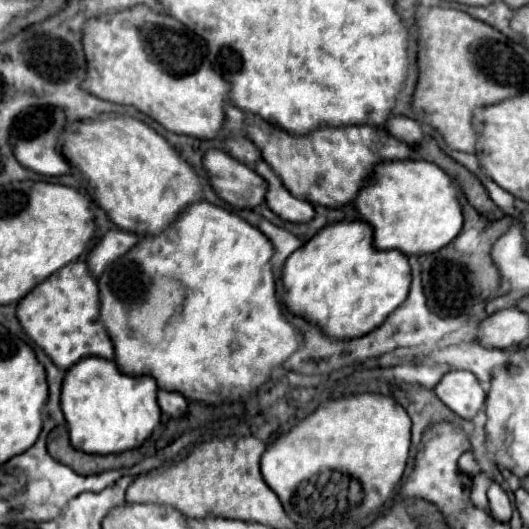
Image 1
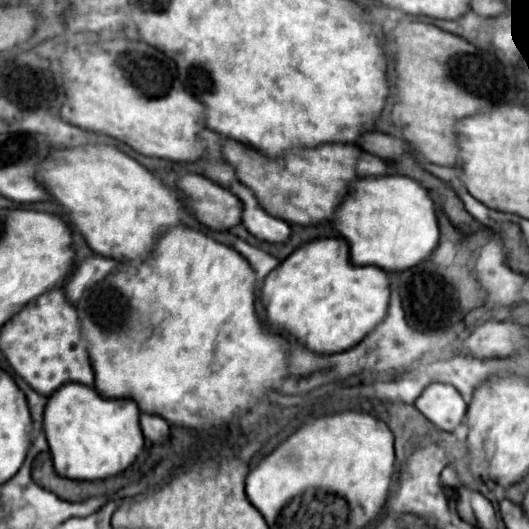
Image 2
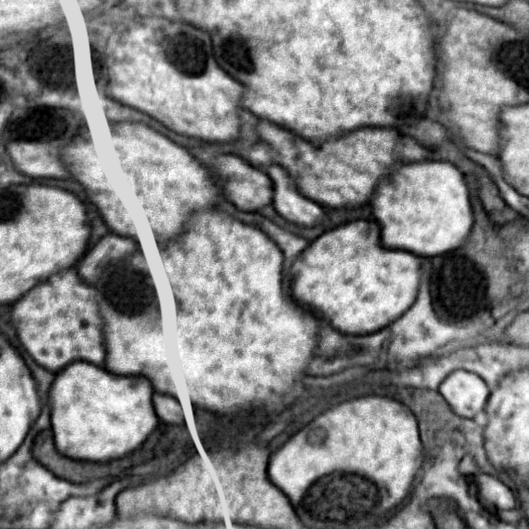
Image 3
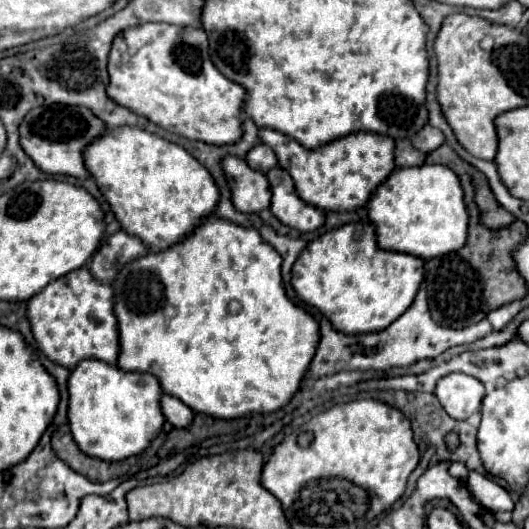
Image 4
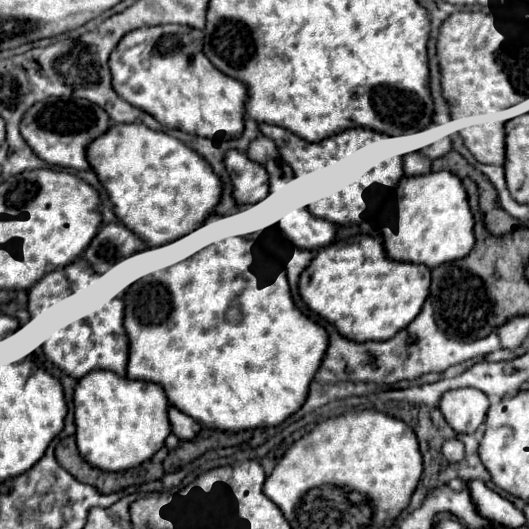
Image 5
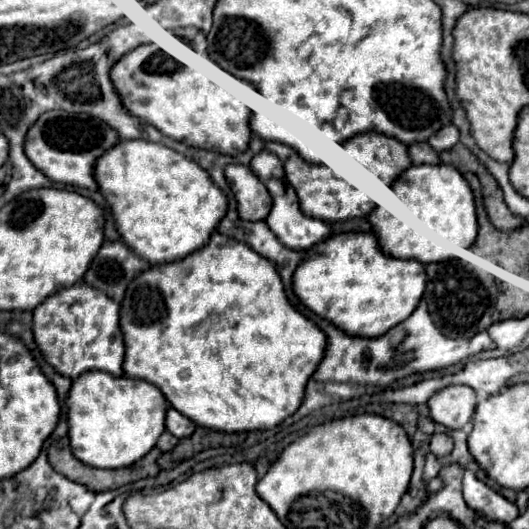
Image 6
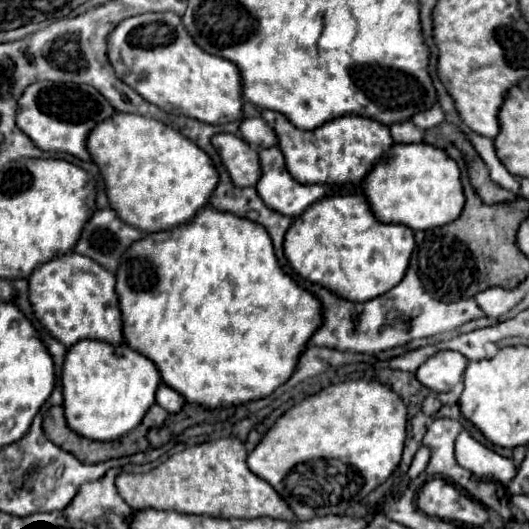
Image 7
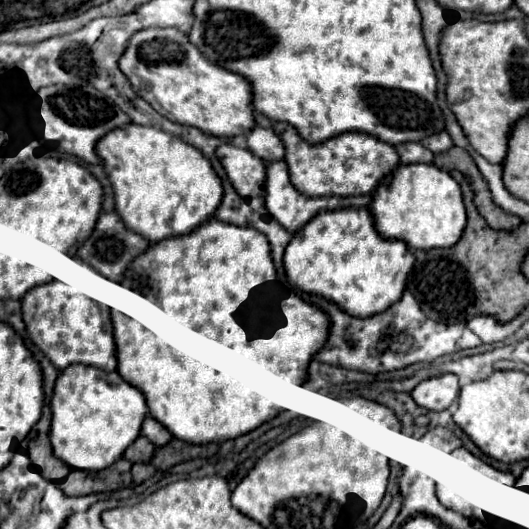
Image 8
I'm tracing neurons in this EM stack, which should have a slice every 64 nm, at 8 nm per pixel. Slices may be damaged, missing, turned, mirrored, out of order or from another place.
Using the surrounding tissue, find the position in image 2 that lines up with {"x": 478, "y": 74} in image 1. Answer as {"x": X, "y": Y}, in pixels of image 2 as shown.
{"x": 448, "y": 86}

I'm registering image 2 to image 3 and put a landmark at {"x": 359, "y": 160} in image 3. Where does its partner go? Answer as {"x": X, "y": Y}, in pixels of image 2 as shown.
{"x": 324, "y": 178}

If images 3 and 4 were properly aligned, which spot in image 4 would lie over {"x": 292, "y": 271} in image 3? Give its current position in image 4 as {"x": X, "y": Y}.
{"x": 289, "y": 272}

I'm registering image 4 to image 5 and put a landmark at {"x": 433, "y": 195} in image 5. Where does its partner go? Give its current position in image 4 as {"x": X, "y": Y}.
{"x": 430, "y": 189}

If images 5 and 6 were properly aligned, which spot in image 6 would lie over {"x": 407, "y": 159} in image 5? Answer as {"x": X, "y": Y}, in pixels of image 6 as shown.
{"x": 409, "y": 145}

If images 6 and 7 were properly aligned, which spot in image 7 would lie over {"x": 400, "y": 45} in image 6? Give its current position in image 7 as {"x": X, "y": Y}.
{"x": 374, "y": 24}

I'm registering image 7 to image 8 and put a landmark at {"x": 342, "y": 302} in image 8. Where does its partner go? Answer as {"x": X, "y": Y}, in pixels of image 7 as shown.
{"x": 345, "y": 287}

